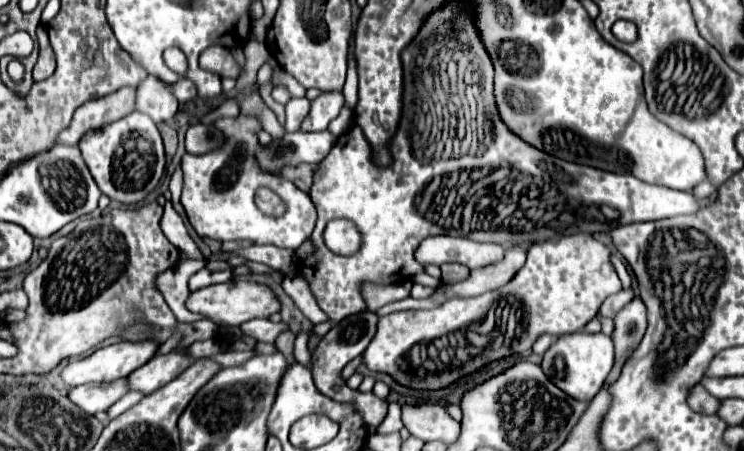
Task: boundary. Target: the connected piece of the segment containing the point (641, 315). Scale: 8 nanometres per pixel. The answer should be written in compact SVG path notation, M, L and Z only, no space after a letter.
M635 297L615 315L613 345L617 361L625 361L639 347L647 329L647 309L645 303Z

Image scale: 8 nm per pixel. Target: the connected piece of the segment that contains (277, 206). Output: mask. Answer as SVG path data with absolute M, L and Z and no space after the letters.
M261 187L255 195L255 203L257 207L265 213L265 215L273 215L273 217L281 217L281 213L285 213L285 203L279 199L277 193L273 193L267 187Z

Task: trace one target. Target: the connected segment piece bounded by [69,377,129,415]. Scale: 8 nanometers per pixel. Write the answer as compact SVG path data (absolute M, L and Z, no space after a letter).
M127 377L105 383L105 385L79 385L69 393L69 399L85 409L85 413L99 413L107 411L115 401L119 401L129 391Z

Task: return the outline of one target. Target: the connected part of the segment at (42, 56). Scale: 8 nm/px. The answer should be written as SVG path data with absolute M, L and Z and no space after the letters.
M39 25L37 27L37 41L39 41L39 61L33 67L33 81L43 81L55 71L55 55L51 51L49 39L47 39L47 27Z

